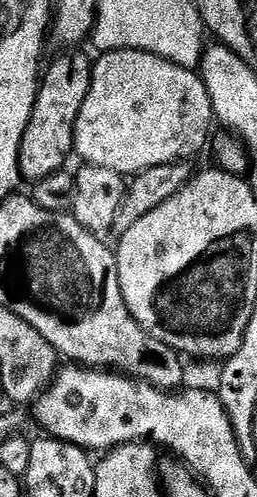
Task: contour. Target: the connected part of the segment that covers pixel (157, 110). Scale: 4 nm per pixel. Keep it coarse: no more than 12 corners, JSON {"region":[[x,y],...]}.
{"region":[[136,48],[94,61],[83,162],[134,178],[212,139],[202,75]]}

